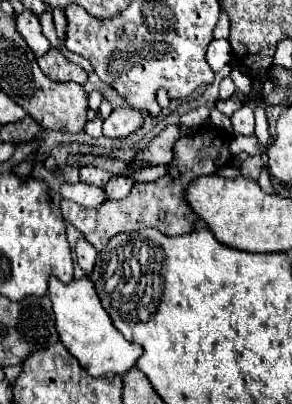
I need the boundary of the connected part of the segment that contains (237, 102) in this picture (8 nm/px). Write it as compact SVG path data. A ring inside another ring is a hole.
M234 94L234 96L228 98L228 100L218 100L218 102L216 102L216 108L218 108L220 112L224 112L226 116L232 116L242 104L244 104L244 102Z

